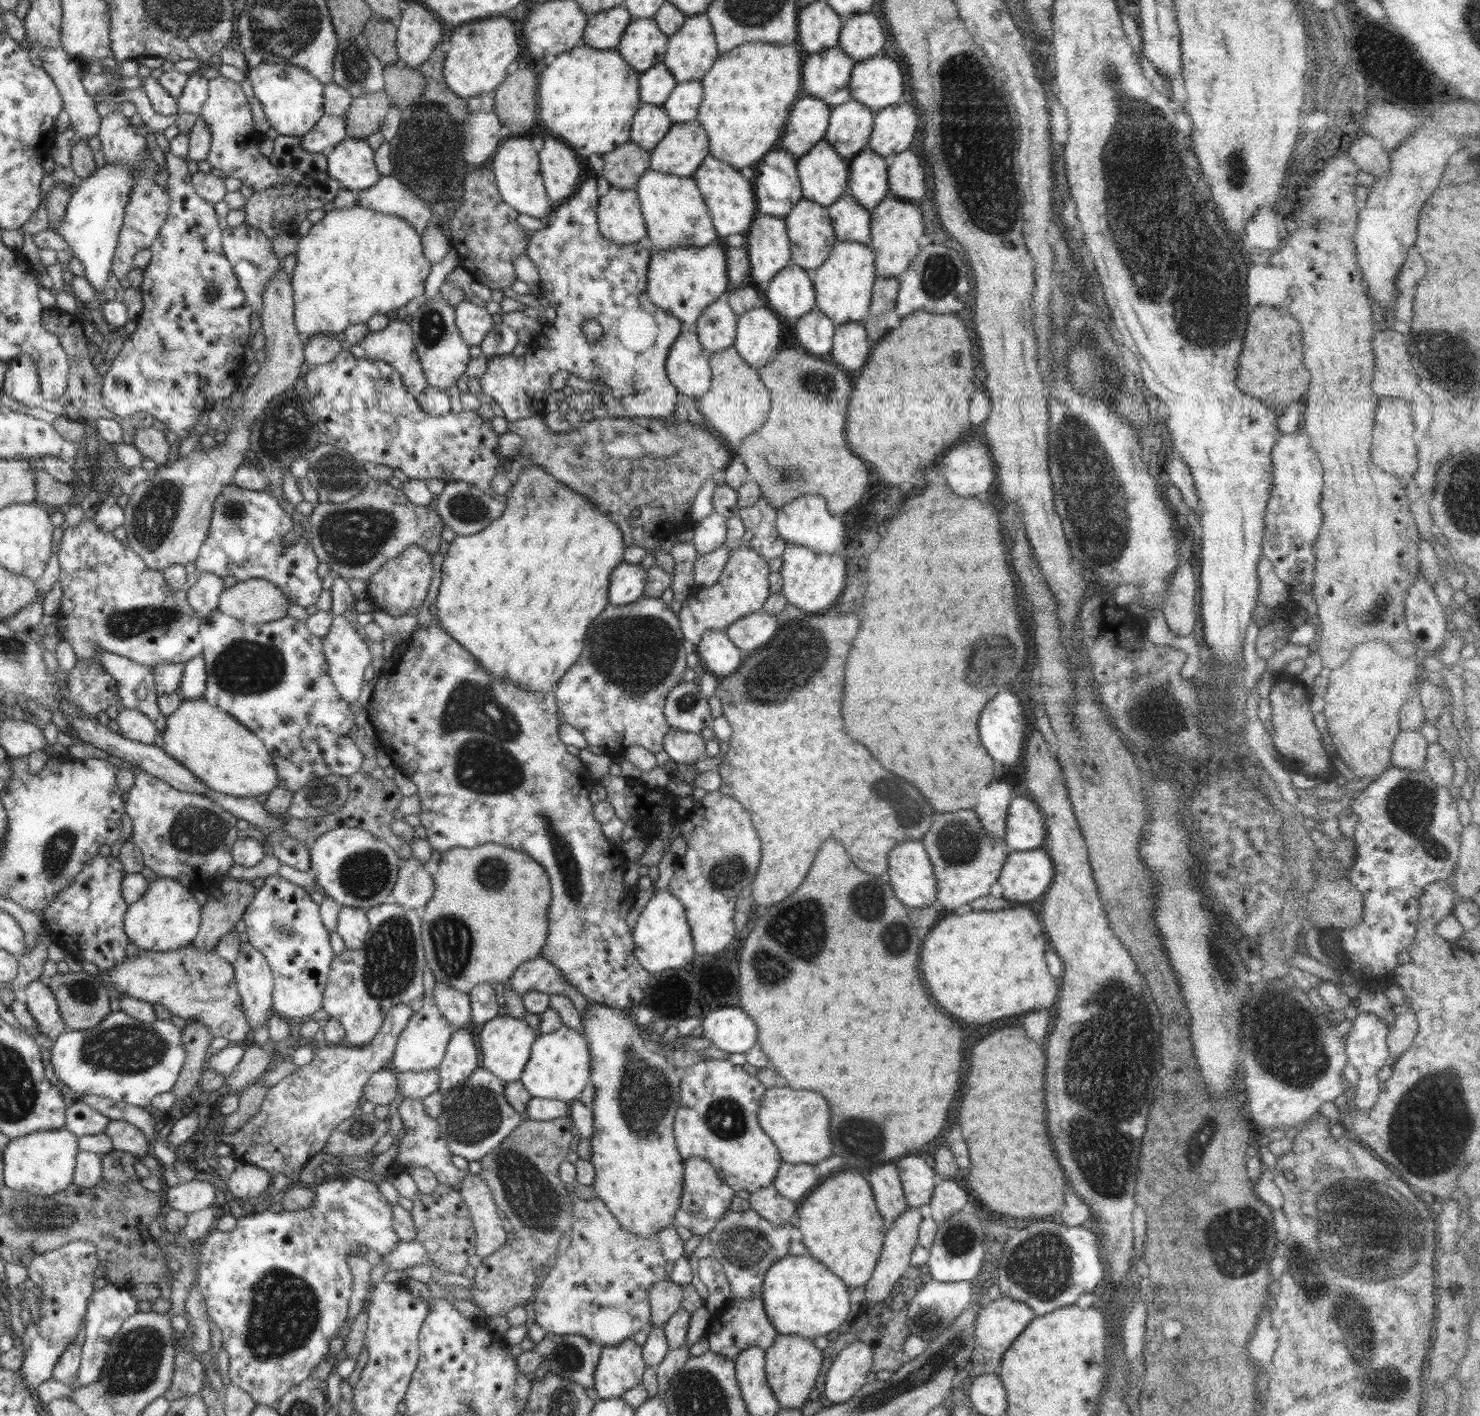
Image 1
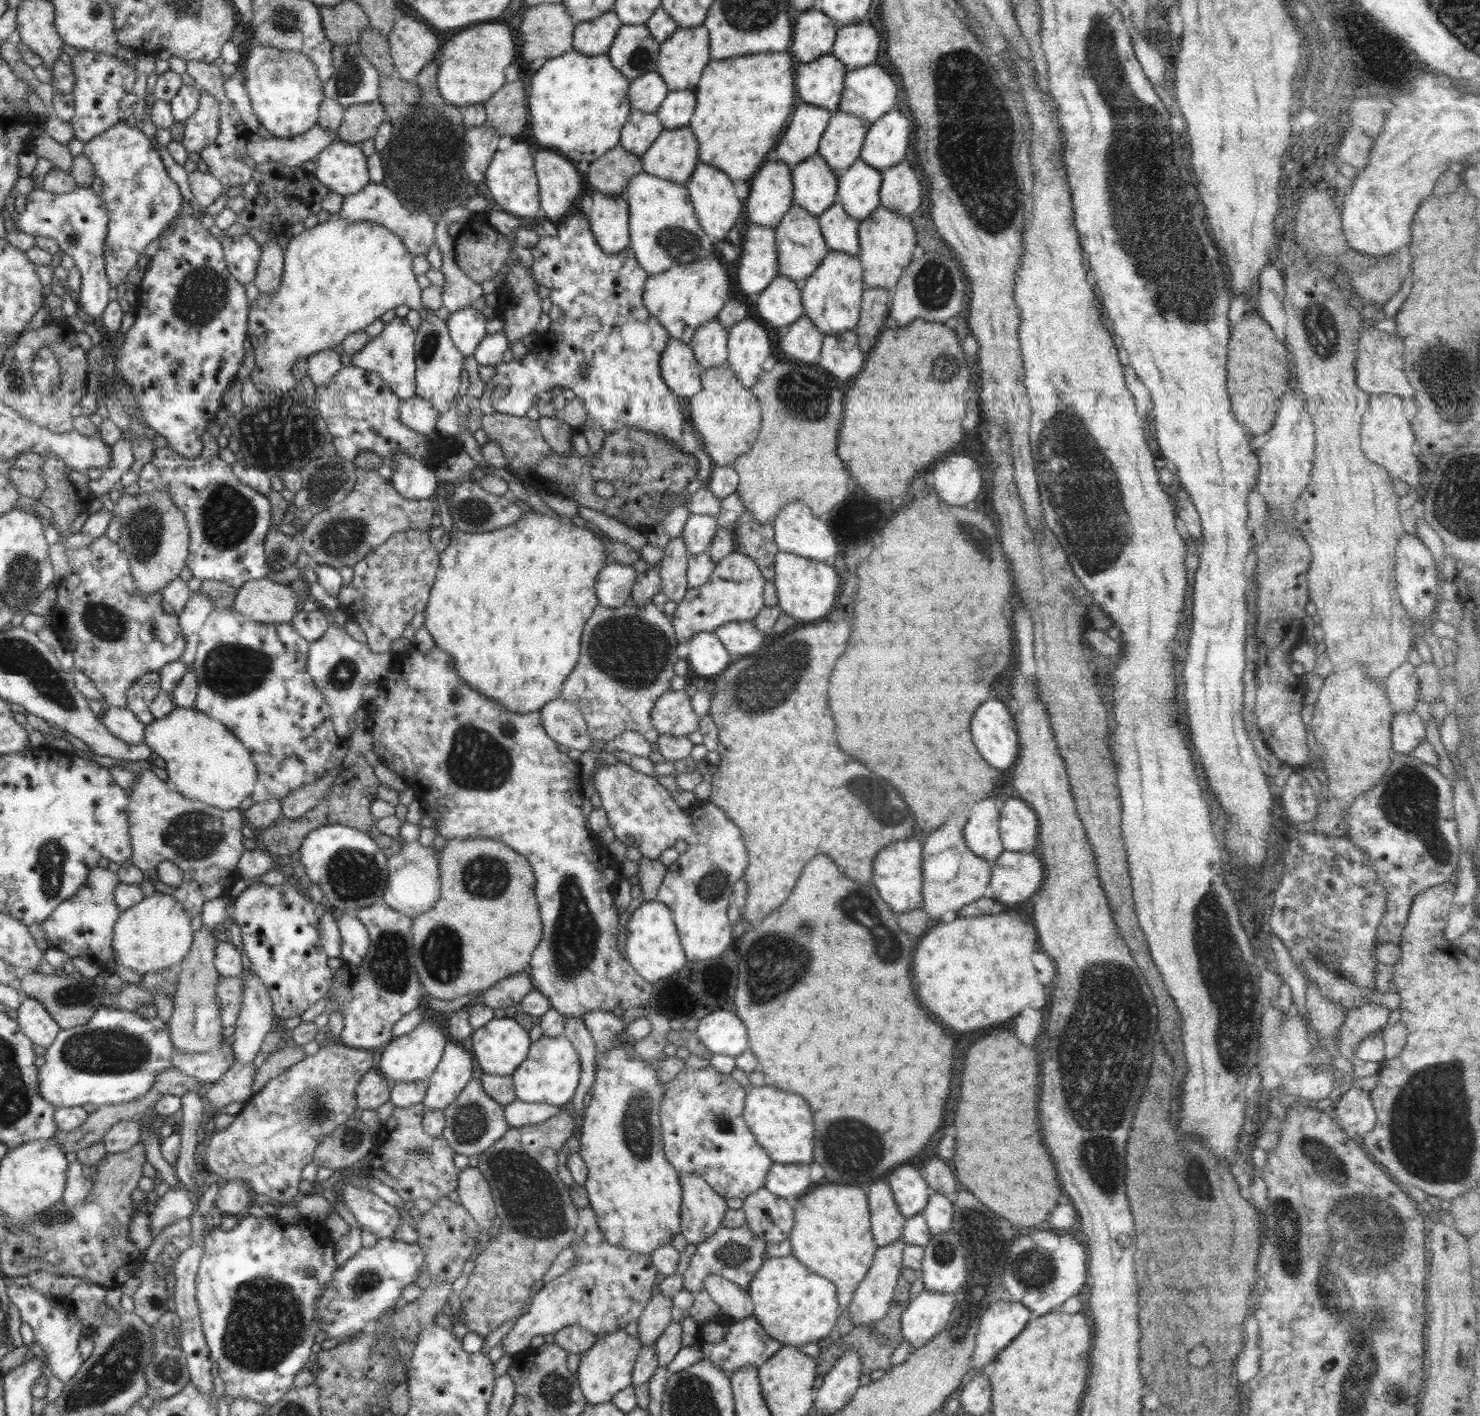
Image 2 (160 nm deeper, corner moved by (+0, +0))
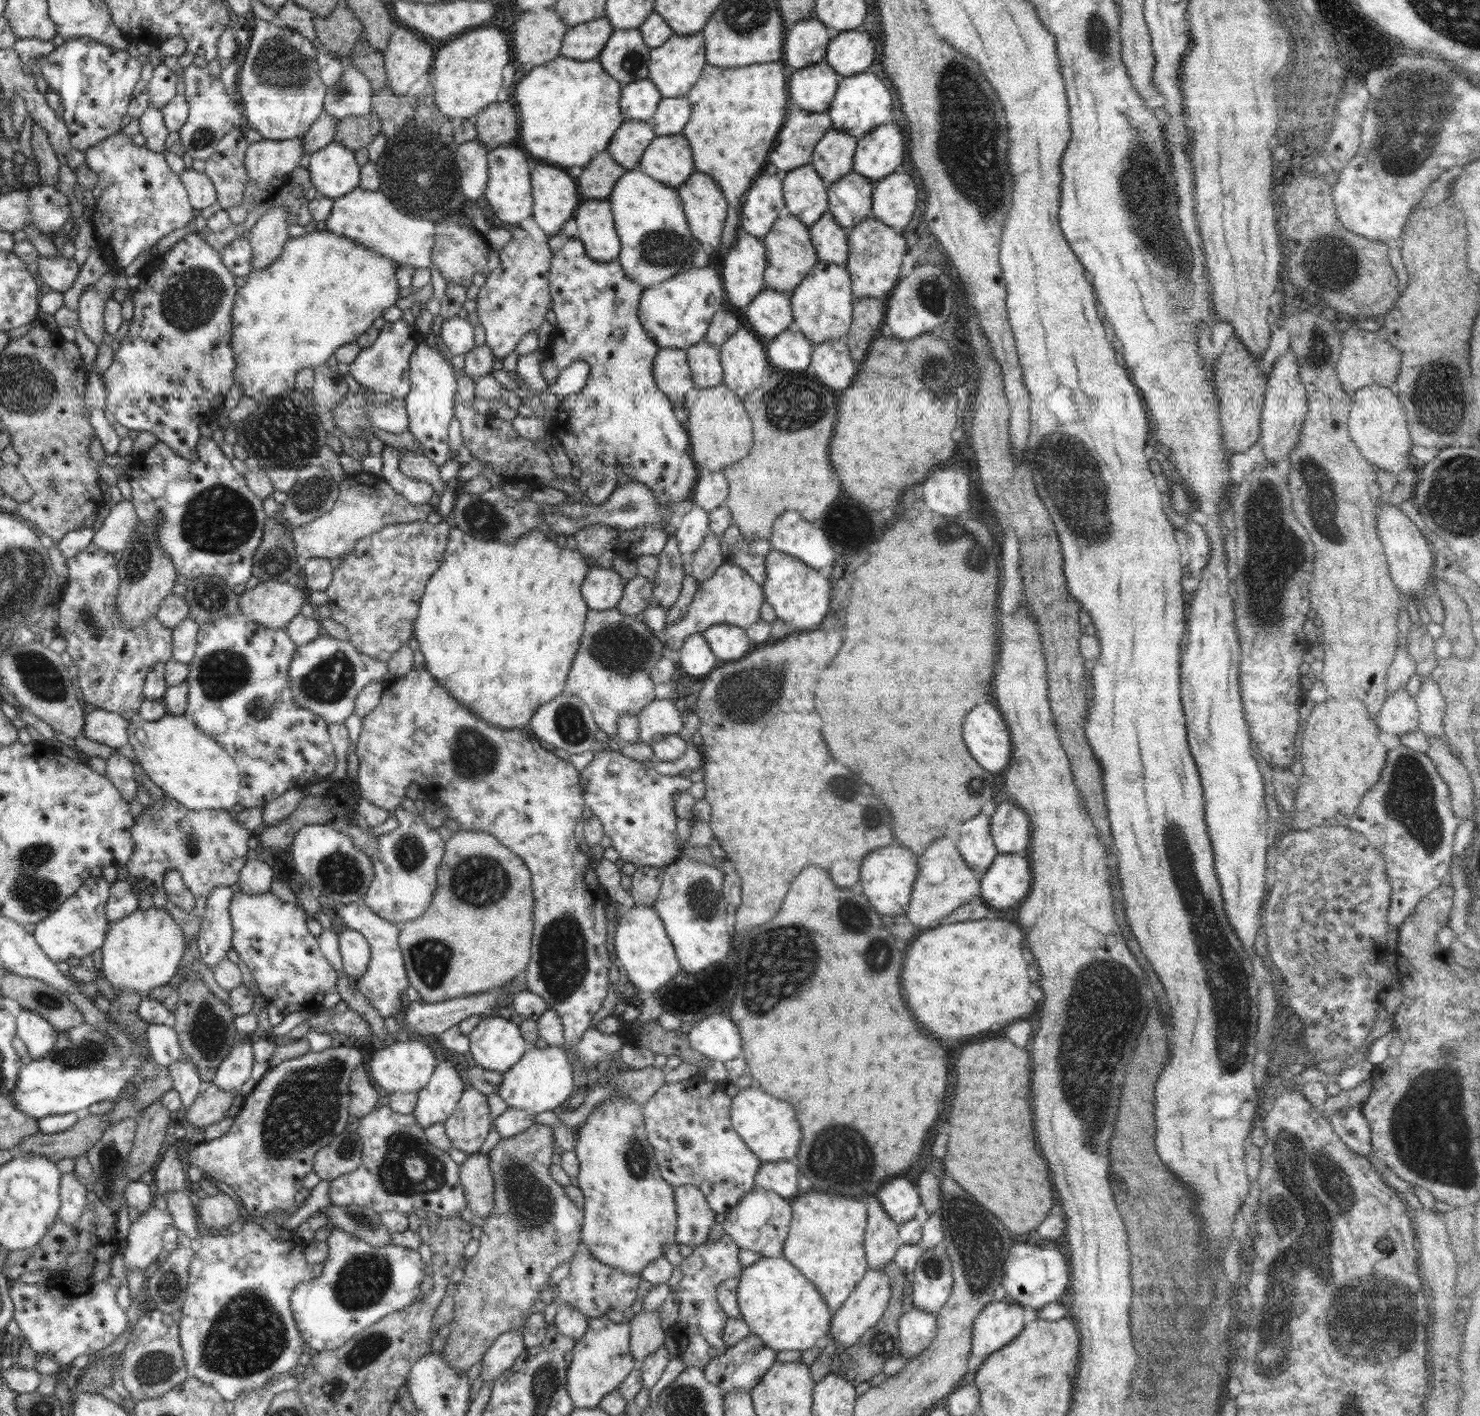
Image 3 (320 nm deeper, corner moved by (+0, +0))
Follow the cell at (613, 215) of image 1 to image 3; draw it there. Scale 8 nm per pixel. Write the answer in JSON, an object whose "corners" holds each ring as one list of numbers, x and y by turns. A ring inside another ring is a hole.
{"corners":[[608,198,605,200,586,200,584,204,578,207,575,220,578,232,580,232,578,238,584,243,585,251,592,260,608,262,619,257,621,244,614,224,612,205,609,203]]}

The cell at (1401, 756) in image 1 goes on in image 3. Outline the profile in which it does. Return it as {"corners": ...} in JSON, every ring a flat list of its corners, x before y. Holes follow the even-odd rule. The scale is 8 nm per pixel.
{"corners":[[1400,689,1385,697,1375,722,1384,732,1400,736,1419,728,1419,712,1415,697,1407,689]]}

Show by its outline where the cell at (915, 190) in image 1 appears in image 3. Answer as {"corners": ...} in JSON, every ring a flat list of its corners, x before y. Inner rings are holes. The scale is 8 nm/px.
{"corners":[[899,169,874,182,871,216,902,232,916,210,918,180]]}

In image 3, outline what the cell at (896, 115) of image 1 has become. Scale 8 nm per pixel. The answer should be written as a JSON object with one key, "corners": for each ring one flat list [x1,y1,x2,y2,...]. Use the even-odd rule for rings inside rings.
{"corners":[[891,120,857,139,852,171,875,182,903,169,902,160,904,132]]}

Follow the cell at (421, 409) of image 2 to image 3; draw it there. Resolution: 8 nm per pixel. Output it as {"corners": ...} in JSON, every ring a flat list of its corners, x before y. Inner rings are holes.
{"corners":[[404,400,393,401,388,404,368,403,367,417,371,426,380,430,404,434,408,431,408,411]]}

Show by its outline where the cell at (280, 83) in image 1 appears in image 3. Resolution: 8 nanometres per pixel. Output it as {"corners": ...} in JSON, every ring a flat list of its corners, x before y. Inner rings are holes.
{"corners":[[255,20,251,32,250,46,246,50,246,58,239,70,239,79,236,84,236,90,243,102,243,109,250,129,258,131,266,140,280,141,302,138,323,111,327,86,319,75,318,51,307,37,275,22]]}

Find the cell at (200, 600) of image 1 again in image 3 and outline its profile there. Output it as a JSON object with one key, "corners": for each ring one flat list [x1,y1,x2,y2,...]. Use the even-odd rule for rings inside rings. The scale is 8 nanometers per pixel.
{"corners":[[190,616,182,619,171,629,172,633,172,654,171,659,181,663,189,663,194,656,197,647,197,634,199,624]]}

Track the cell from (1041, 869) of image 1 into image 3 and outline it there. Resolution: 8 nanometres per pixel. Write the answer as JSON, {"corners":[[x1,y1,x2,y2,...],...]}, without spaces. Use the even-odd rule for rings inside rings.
{"corners":[[998,853,981,878,979,894,994,908,1018,906,1030,891,1030,858,1014,853]]}

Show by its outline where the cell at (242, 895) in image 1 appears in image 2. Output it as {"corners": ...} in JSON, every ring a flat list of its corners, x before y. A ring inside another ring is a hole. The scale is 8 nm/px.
{"corners":[[203,924,202,929,194,933,193,944,188,955,178,964,178,988,175,988,173,1014,168,1024,171,1042,185,1053,206,1053,223,1047,220,1002,216,996,219,973,214,964,218,942,216,930,211,930]]}

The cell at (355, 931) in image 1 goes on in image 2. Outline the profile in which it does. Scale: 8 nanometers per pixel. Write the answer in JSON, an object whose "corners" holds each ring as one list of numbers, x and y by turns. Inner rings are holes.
{"corners":[[338,912,336,918,341,936,340,958,345,964,358,967,370,949,369,932,357,917]]}

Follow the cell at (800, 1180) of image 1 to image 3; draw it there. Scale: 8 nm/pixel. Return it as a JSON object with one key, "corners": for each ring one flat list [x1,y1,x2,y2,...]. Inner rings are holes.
{"corners":[[763,1161,755,1176,757,1187,776,1192,787,1200,798,1190,799,1168,796,1161]]}

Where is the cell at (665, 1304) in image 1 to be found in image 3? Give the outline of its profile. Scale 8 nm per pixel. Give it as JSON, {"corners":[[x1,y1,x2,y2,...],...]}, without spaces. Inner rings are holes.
{"corners":[[659,1309,641,1310,630,1315,630,1354,638,1363,664,1344,664,1333]]}

